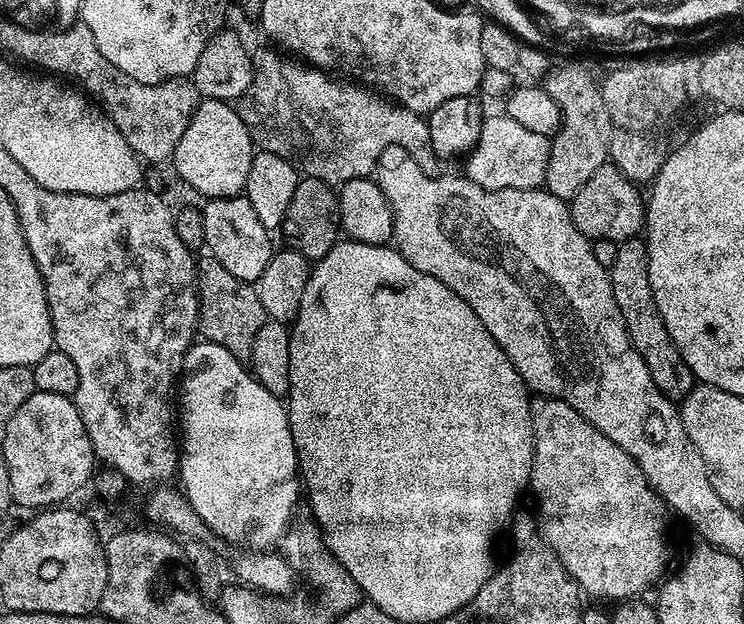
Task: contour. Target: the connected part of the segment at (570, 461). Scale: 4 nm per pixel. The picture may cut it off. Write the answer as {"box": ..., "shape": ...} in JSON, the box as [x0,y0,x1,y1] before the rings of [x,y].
{"box":[530,395,668,602],"shape":[[[537,395],[530,403],[530,418],[534,446],[530,492],[532,488],[540,507],[539,527],[565,570],[587,595],[589,592],[592,596],[606,596],[615,602],[639,597],[636,595],[646,591],[651,584],[659,585],[668,564],[666,509],[630,454],[620,446],[614,446],[614,442],[582,418],[574,406],[553,396]]]}

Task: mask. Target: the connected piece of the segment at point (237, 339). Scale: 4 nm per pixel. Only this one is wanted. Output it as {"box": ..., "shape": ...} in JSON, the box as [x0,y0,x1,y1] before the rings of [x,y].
{"box":[198,259,268,357],"shape":[[[205,259],[198,268],[198,295],[200,297],[200,323],[198,332],[201,337],[218,346],[226,346],[236,356],[247,357],[254,346],[254,336],[268,320],[262,302],[258,302],[255,287],[249,281],[234,278],[222,262]]]}

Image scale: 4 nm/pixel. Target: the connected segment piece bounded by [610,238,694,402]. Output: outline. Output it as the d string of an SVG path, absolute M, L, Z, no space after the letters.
M633 238L619 241L616 245L616 257L610 269L614 302L624 319L630 342L638 354L642 354L642 362L646 362L646 370L650 370L650 378L663 396L673 402L683 401L691 394L694 377L690 366L678 354L678 346L670 338L666 330L666 322L662 322L662 314L658 314L658 306L654 302L654 294L648 277L648 246L643 239Z

